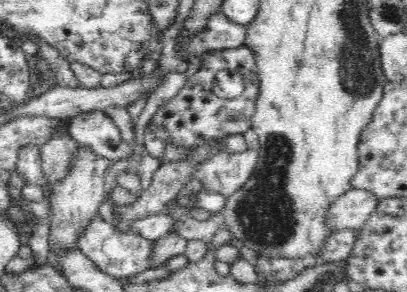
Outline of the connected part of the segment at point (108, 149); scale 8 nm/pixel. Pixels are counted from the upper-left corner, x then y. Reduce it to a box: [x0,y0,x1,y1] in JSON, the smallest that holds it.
[69,109,132,160]

